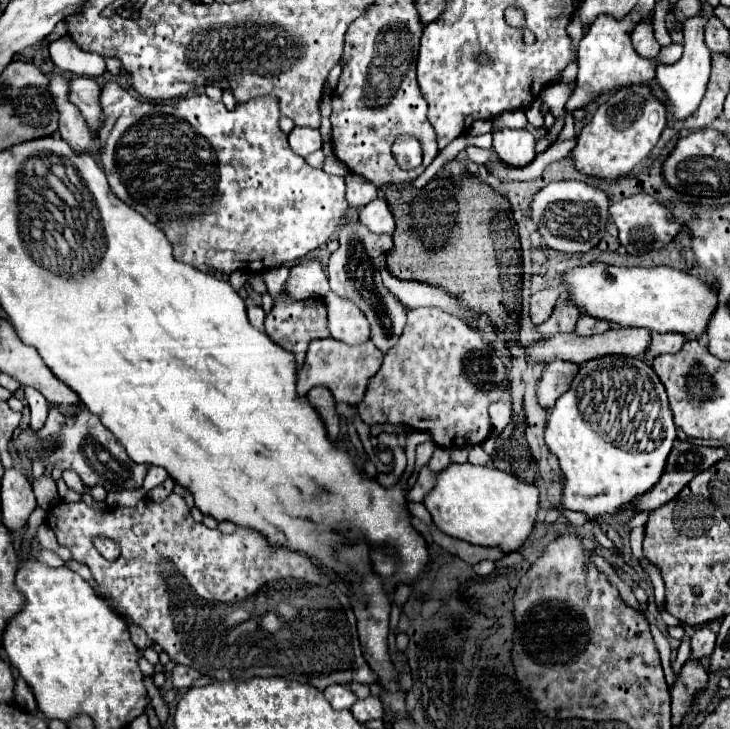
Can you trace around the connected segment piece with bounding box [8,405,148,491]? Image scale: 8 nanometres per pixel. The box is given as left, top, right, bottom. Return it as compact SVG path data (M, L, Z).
M82 405L74 407L74 415L64 415L58 407L50 407L44 427L40 431L34 431L32 427L24 429L8 443L8 451L26 455L30 461L40 459L44 467L54 467L60 471L72 469L80 475L86 487L100 485L106 491L140 489L148 473L148 465L134 463L116 437L100 423L100 419L88 413Z

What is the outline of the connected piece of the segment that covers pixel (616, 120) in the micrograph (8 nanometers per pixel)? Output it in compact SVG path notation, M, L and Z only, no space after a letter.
M628 85L606 97L594 117L584 125L572 149L576 167L588 175L616 179L628 175L656 147L662 129L666 127L666 105L654 95L650 85Z

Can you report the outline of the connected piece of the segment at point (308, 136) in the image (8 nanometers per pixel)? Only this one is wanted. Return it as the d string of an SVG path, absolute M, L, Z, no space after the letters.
M294 127L292 133L288 135L290 147L292 151L296 151L296 155L300 157L308 157L310 153L322 149L322 135L318 129L310 129L310 127Z

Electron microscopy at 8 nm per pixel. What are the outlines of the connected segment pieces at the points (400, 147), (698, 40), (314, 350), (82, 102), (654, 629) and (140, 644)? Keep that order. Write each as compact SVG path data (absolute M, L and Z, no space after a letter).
M396 139L392 143L392 155L400 169L412 171L422 163L422 149L416 139Z
M702 3L702 5L706 9L706 17L692 17L692 19L684 21L684 53L682 53L680 61L676 61L672 65L656 67L656 83L660 83L660 87L668 95L668 101L672 107L672 121L684 121L686 117L690 117L698 109L698 105L706 93L712 59L710 59L710 49L704 43L704 23L712 15L712 7L708 3Z
M316 339L310 343L308 347L308 355L306 355L306 363L302 367L302 371L298 373L298 385L296 391L298 395L306 395L312 387L328 387L334 395L334 399L338 403L360 403L360 399L364 397L364 387L368 383L368 379L372 375L376 375L376 371L380 369L380 359L382 359L382 351L372 343L372 339L368 339L362 345L348 345L342 343L338 339Z
M72 77L70 99L80 109L90 133L96 137L104 123L104 109L100 103L100 85L94 77Z
M650 625L650 631L658 649L665 679L669 689L674 684L674 672L671 664L671 648L665 634L655 625Z
M130 625L128 629L130 629L130 639L132 639L132 643L134 643L140 651L144 651L144 649L148 649L148 647L152 645L152 641L146 637L146 633L144 633L142 627L138 627L138 625Z

